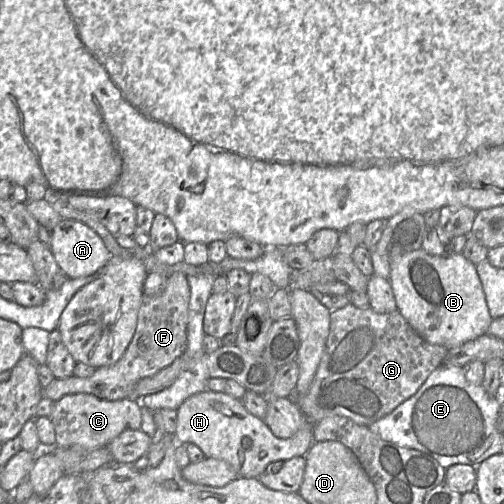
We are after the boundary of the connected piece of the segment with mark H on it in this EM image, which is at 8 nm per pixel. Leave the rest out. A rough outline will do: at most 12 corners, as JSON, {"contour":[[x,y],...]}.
{"contour":[[205,390],[176,410],[175,434],[148,450],[157,467],[168,444],[258,478],[275,461],[305,456],[308,420],[287,439],[225,392]]}

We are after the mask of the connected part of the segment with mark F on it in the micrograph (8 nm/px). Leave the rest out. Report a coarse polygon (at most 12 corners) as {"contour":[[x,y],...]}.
{"contour":[[186,275],[143,294],[135,333],[116,363],[55,378],[43,397],[131,398],[187,347]]}

